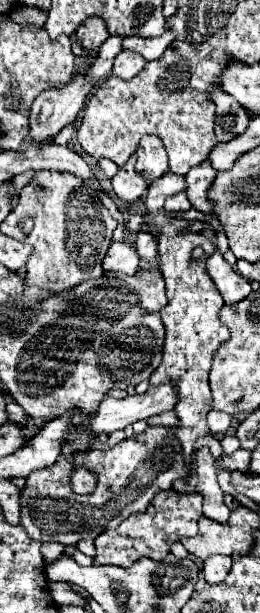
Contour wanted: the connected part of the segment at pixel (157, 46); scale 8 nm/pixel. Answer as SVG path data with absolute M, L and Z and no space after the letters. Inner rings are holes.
M167 30L159 38L139 38L139 36L123 38L123 50L139 52L145 60L157 60L165 52L165 48L171 46L171 42L173 42L173 36L171 36L171 30Z

